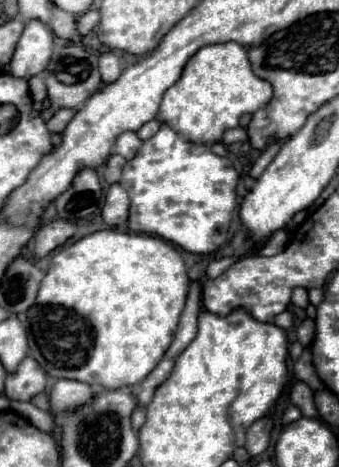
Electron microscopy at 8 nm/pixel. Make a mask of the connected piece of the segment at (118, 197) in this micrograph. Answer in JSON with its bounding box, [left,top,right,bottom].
[101,183,129,227]

